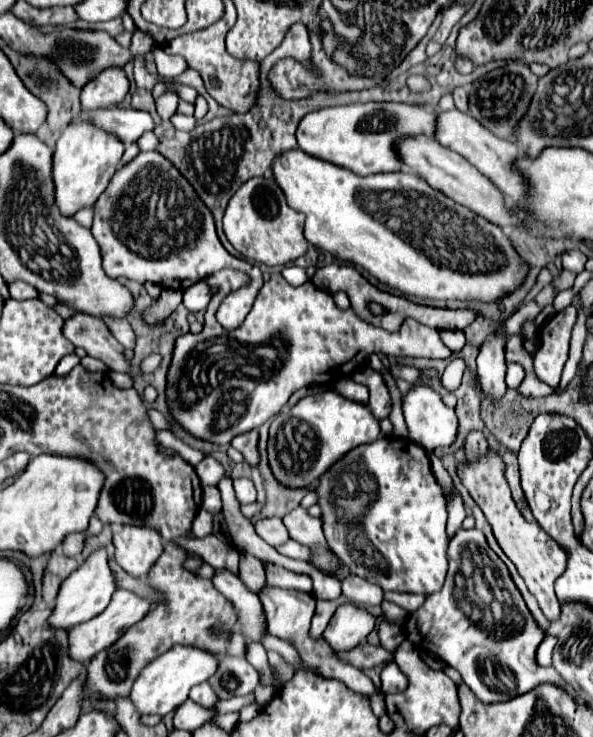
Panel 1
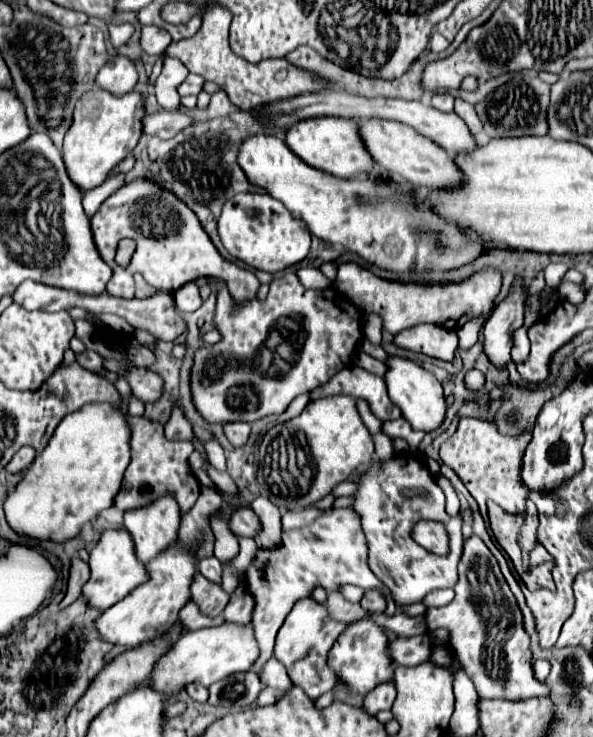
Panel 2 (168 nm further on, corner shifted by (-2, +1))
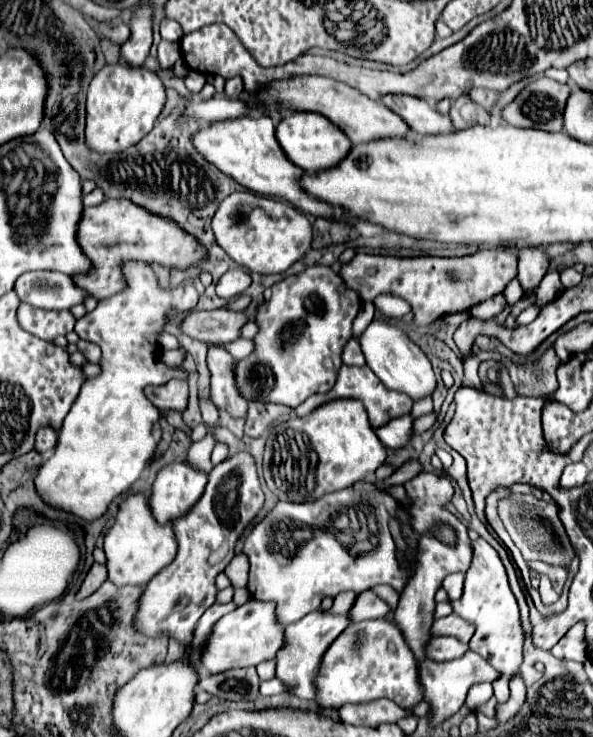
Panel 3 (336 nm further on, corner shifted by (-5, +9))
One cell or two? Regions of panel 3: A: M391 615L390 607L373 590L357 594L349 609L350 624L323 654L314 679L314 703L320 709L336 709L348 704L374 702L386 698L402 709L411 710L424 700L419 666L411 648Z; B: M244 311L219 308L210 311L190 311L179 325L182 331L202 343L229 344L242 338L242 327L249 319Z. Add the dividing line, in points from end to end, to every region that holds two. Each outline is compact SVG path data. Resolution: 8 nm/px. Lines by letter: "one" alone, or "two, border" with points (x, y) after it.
A: two, border (388, 617), (383, 616), (350, 622)
B: one

